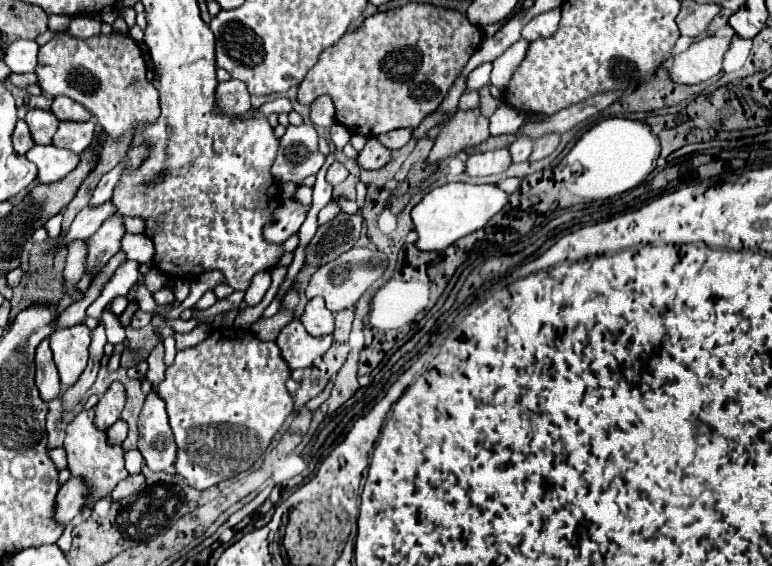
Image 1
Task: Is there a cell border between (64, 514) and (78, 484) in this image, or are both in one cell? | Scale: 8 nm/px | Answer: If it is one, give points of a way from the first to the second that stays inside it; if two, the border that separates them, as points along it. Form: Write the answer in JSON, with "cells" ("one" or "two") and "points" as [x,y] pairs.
{"cells":"one","points":[[67,499]]}

